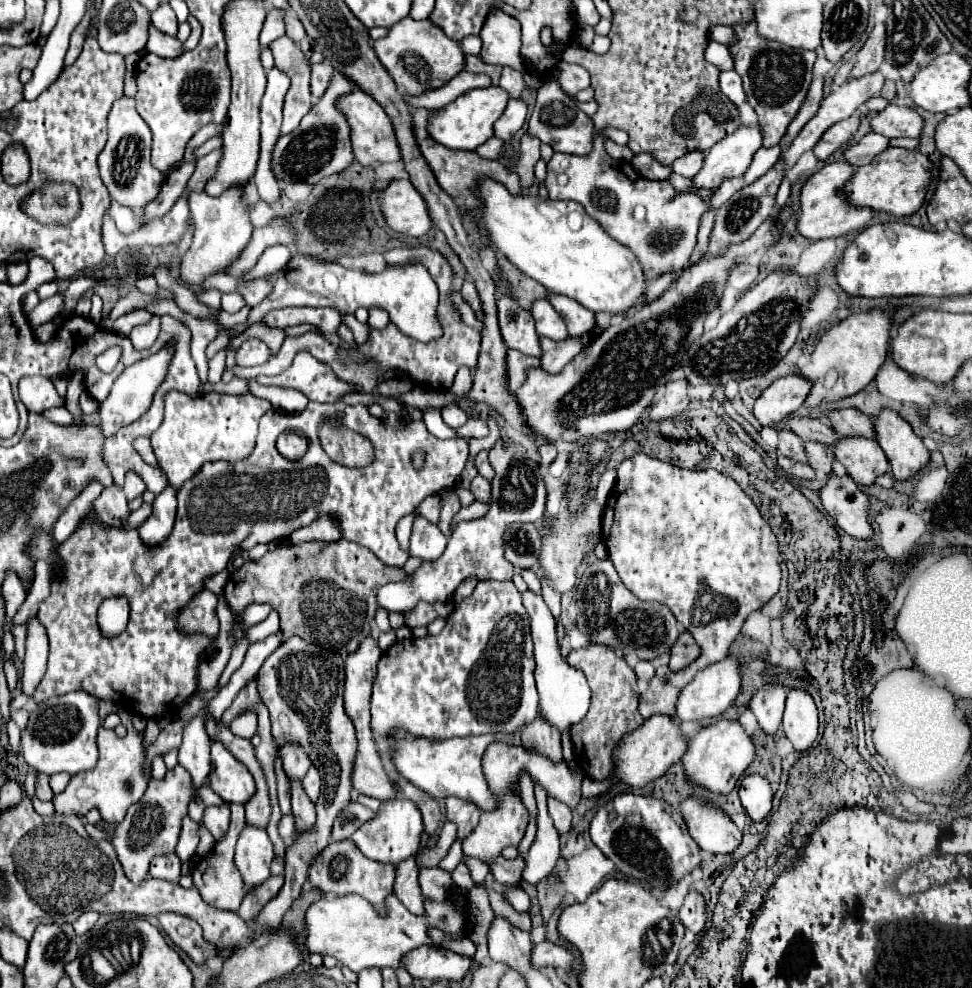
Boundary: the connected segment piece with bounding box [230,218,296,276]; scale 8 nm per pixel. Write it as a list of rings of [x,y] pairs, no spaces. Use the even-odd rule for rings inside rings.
[[[278,218],[272,220],[264,228],[256,228],[254,234],[252,234],[252,240],[246,246],[246,252],[242,252],[238,262],[234,262],[234,266],[230,266],[230,274],[238,276],[240,272],[252,268],[256,264],[256,260],[260,258],[260,254],[264,252],[264,248],[274,246],[274,244],[292,246],[294,240],[296,240],[296,236],[290,230],[290,226],[284,220],[278,220]]]

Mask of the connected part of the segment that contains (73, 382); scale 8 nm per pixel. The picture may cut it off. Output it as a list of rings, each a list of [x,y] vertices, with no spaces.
[[[74,372],[72,376],[68,376],[68,392],[66,392],[66,398],[68,398],[68,404],[66,408],[74,414],[74,416],[80,416],[82,412],[78,410],[78,396],[84,392],[84,376],[82,372]]]

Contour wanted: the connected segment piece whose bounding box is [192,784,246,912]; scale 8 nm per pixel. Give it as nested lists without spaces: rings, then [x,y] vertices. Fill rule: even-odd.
[[[208,784],[201,787],[198,790],[198,794],[205,806],[227,804],[231,810],[231,819],[228,834],[226,834],[220,842],[214,844],[212,852],[210,852],[206,858],[202,858],[202,860],[198,862],[198,866],[196,866],[194,872],[192,872],[192,880],[194,880],[194,886],[198,886],[198,890],[200,890],[200,894],[202,894],[202,900],[204,900],[206,904],[210,904],[212,908],[218,908],[218,910],[232,910],[232,912],[236,912],[238,906],[240,906],[240,902],[242,902],[242,898],[244,898],[244,894],[246,894],[242,874],[238,872],[238,868],[236,868],[236,864],[234,864],[236,840],[238,840],[240,830],[242,830],[242,826],[245,825],[246,821],[245,806],[242,804],[228,804],[228,802],[224,802]]]

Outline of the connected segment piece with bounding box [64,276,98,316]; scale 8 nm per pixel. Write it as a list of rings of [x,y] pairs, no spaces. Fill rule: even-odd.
[[[78,276],[78,278],[68,286],[68,290],[64,292],[64,298],[66,298],[64,316],[72,314],[72,312],[74,312],[74,308],[76,308],[78,298],[80,298],[88,288],[92,288],[92,286],[96,286],[96,284],[98,284],[98,282],[96,282],[94,278],[90,278],[90,276]]]

